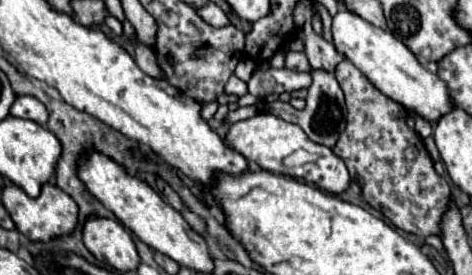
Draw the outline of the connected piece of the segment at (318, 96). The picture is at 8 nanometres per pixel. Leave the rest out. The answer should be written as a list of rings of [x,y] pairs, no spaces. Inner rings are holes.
[[[312,70],[312,86],[308,88],[308,96],[306,96],[306,108],[304,110],[294,110],[290,104],[284,104],[280,100],[268,104],[268,110],[292,124],[298,124],[310,140],[324,144],[328,148],[334,148],[336,140],[340,138],[340,132],[344,132],[346,128],[346,104],[344,104],[344,94],[342,88],[336,82],[336,76],[332,72],[324,72],[324,70]]]

